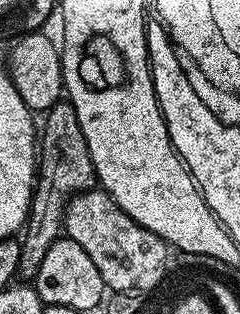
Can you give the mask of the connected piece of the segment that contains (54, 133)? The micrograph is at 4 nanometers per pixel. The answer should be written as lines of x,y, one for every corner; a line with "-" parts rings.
62,98
52,104
48,112
44,113
45,125
39,128
39,171
33,190
33,201
29,207
29,219
25,221
21,241
21,271
25,278
36,277
43,257
56,240
62,239
65,227
65,211
69,208
69,202
80,192
89,192
98,187
95,174
95,162
91,162
91,150
87,150
87,138
83,138
83,126
79,126
79,118
75,114
73,105
68,99

